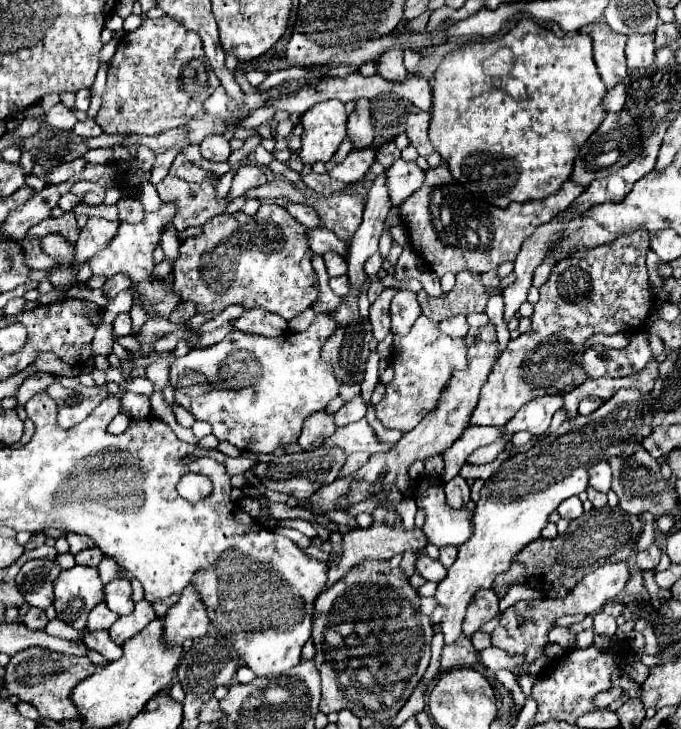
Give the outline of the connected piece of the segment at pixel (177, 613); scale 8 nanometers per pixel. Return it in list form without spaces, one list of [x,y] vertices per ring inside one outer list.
[[[187,585],[179,601],[165,615],[165,635],[169,645],[181,645],[187,639],[199,639],[209,629],[207,607],[193,585]]]

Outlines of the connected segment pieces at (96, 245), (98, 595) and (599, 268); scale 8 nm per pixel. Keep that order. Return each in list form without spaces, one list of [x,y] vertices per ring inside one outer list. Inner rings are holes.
[[[89,217],[87,225],[79,231],[79,239],[75,243],[75,259],[77,259],[77,267],[93,257],[97,251],[101,251],[117,233],[119,223],[113,221],[105,221],[103,217]]]
[[[75,565],[61,571],[53,583],[57,619],[75,629],[85,629],[89,611],[103,601],[103,583],[95,567]]]
[[[633,231],[629,235],[617,237],[613,243],[605,243],[593,249],[581,249],[569,259],[561,259],[547,283],[539,289],[541,297],[535,303],[535,311],[531,315],[531,329],[521,333],[517,339],[511,339],[507,345],[509,353],[501,353],[497,359],[489,381],[481,391],[479,405],[471,415],[473,425],[505,425],[521,405],[529,403],[529,399],[543,397],[543,395],[559,395],[569,393],[571,389],[579,387],[587,373],[583,369],[583,355],[585,355],[585,341],[595,333],[615,335],[621,331],[639,331],[647,325],[649,313],[653,309],[653,289],[647,279],[645,255],[649,251],[649,233],[647,231]]]

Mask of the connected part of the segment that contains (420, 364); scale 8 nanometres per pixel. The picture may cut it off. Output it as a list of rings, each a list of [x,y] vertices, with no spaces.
[[[421,315],[421,319],[415,321],[413,331],[409,331],[407,335],[395,335],[393,351],[395,375],[375,409],[377,419],[385,427],[407,433],[437,407],[437,401],[453,373],[463,371],[467,367],[467,345],[465,339],[455,339],[451,335],[441,333],[439,323]]]

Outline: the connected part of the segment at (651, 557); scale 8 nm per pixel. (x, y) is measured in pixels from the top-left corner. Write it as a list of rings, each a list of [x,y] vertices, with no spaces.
[[[651,545],[647,551],[639,551],[637,553],[635,563],[637,563],[637,567],[641,571],[647,571],[647,569],[655,569],[659,565],[659,557],[661,557],[659,547],[657,545]]]

